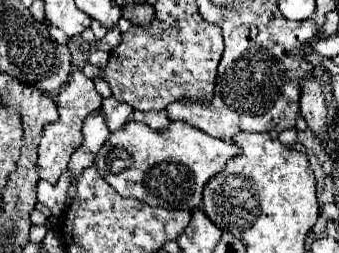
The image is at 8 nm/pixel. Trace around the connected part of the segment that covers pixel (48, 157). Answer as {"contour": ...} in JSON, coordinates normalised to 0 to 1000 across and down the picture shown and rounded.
{"contour":[[[239,273],[209,289],[209,312],[198,336],[180,344],[174,375],[168,375],[168,415],[174,415],[174,470],[156,486],[139,486],[127,502],[127,542],[115,557],[115,700],[150,723],[168,723],[174,692],[186,676],[198,676],[204,628],[215,613],[215,597],[245,565],[245,526],[239,526],[239,494],[245,470],[298,423],[298,375],[280,360],[280,336],[268,312],[257,312],[245,296]]]}

